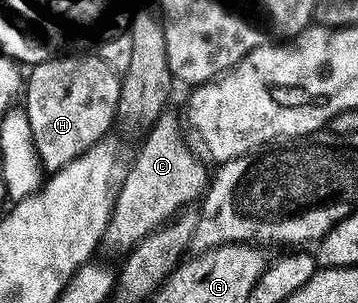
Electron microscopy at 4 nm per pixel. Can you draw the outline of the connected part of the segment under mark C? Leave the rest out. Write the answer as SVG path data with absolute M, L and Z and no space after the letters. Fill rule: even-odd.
M166 111L147 130L145 137L148 138L141 143L140 150L136 153L136 162L129 169L127 166L116 191L112 218L104 232L105 246L124 249L123 251L131 250L133 245L153 233L159 225L171 221L181 209L203 198L210 184L210 169L207 169L209 166L187 144L180 145L180 129L182 133L181 122L179 125L172 111Z

